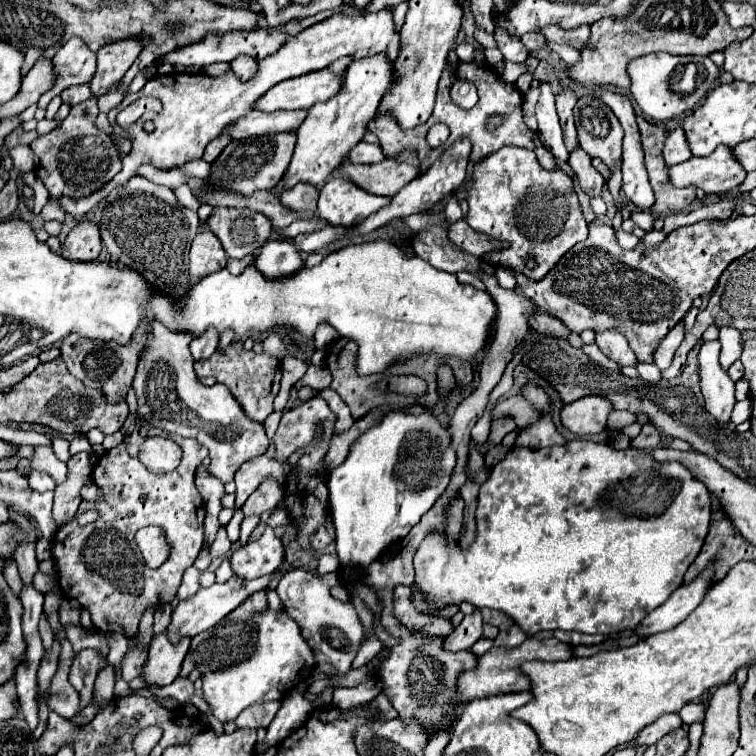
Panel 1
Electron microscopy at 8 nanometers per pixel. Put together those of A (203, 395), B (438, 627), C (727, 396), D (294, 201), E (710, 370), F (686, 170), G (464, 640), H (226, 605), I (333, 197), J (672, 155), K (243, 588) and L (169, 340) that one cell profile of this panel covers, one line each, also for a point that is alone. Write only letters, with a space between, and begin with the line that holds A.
A L
B
C E
D
F
G
H K
I
J

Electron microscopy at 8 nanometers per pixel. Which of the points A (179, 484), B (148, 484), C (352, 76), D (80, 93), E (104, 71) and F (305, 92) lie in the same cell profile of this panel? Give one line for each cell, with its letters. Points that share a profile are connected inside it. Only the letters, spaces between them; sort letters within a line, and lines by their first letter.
A B
C
D
E
F

